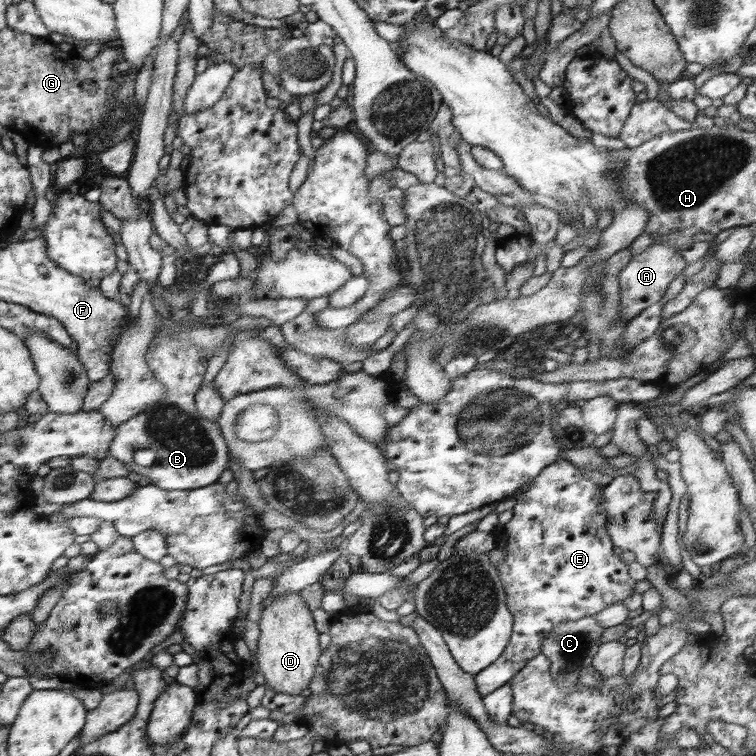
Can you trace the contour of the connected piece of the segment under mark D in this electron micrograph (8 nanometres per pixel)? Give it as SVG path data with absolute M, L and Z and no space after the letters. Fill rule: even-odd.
M283 592L261 610L258 621L260 636L253 653L253 663L264 675L266 688L284 694L300 695L300 690L306 688L314 678L314 670L318 670L316 666L320 658L320 634L316 630L310 609L301 592Z

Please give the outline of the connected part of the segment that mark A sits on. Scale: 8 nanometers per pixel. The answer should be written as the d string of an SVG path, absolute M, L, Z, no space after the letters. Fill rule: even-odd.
M673 242L654 244L646 250L634 255L630 262L618 273L620 285L620 319L628 322L638 316L648 305L658 302L668 290L668 284L679 275L682 275L686 260L680 251L674 249Z

